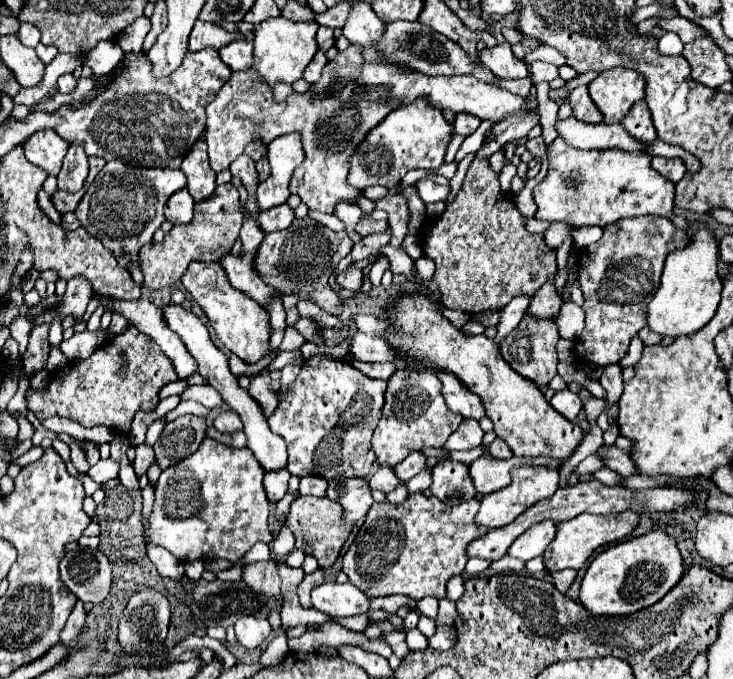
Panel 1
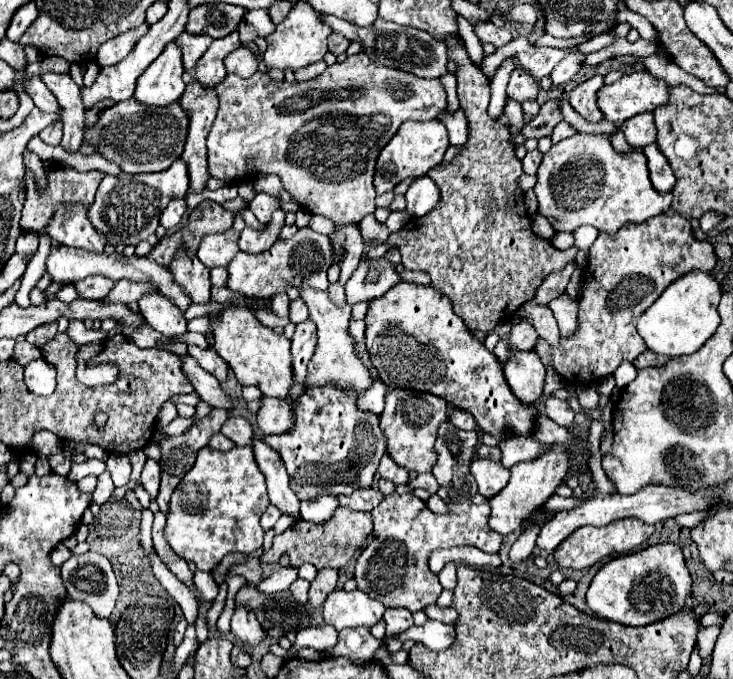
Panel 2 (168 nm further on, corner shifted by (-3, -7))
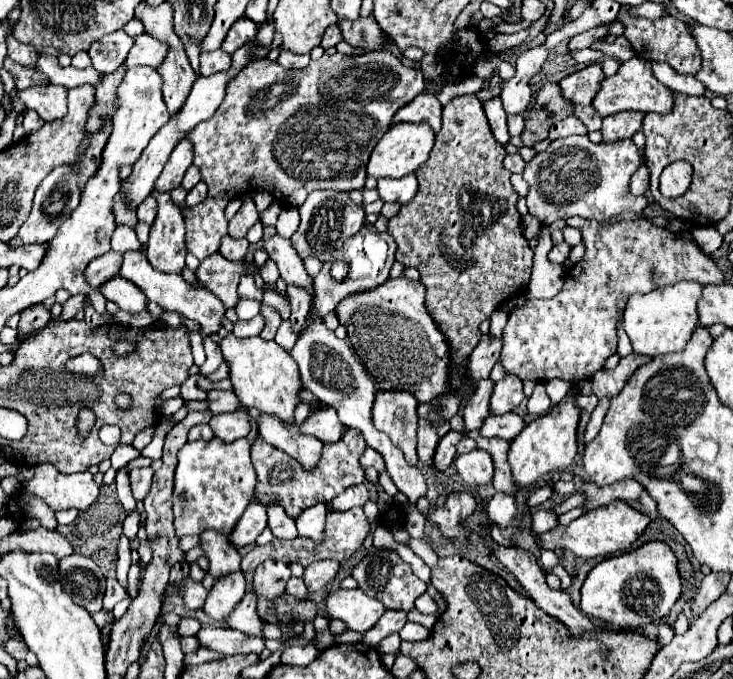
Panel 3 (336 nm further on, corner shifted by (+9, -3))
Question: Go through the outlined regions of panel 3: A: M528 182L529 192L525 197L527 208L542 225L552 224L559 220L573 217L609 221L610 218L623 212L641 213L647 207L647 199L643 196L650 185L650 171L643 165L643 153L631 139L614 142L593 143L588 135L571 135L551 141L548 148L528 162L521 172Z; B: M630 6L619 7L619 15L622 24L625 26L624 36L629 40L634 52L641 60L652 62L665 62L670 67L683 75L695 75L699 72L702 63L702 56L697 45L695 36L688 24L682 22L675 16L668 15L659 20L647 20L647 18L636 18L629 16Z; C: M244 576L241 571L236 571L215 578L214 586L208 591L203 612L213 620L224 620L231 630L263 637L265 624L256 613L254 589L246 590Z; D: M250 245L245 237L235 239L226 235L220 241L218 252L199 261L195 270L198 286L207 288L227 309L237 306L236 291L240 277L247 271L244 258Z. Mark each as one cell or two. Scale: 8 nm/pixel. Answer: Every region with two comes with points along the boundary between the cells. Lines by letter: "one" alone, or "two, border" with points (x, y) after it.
A: two, border (642, 165), (633, 173), (628, 183), (628, 189), (631, 193), (642, 195)
B: one
C: two, border (247, 591), (235, 606), (224, 620)
D: two, border (217, 252), (227, 259), (243, 261)

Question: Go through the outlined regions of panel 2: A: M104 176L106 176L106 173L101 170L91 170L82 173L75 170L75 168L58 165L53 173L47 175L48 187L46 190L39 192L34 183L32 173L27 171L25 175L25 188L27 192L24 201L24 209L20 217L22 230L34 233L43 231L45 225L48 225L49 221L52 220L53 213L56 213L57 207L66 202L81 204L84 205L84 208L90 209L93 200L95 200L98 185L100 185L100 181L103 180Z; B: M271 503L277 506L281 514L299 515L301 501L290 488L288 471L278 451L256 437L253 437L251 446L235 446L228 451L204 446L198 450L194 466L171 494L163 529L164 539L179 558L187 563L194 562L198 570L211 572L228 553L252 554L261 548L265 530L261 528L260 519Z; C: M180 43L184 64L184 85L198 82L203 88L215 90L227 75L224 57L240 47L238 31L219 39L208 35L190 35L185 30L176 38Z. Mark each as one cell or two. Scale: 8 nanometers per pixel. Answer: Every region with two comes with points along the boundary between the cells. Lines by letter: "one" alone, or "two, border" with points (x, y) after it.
A: one
B: two, border (251, 445), (255, 463), (264, 477), (266, 493), (271, 502)
C: two, border (214, 39), (195, 65), (189, 70), (185, 70)

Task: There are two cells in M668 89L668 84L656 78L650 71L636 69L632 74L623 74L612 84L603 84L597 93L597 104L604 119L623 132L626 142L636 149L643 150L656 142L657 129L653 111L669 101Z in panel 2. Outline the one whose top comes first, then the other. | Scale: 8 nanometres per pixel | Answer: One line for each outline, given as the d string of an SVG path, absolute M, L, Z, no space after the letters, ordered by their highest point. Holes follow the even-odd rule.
M638 70L632 74L623 74L612 84L603 84L597 93L597 104L602 111L604 119L608 120L615 129L620 130L623 122L643 114L653 112L655 108L669 101L669 86L664 80L656 78L650 71Z
M643 112L637 116L625 120L620 131L623 132L625 140L636 149L645 148L656 142L657 129L653 112Z

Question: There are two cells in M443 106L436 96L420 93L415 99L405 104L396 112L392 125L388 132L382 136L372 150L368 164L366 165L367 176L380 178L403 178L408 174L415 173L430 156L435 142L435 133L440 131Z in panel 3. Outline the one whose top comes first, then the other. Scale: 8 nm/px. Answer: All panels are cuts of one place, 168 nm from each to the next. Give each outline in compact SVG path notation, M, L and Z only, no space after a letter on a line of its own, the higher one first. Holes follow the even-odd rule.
M420 93L415 99L405 104L396 112L393 124L399 123L423 123L432 127L433 132L439 132L441 128L443 106L436 96Z
M399 123L393 124L388 132L382 136L372 150L368 164L366 165L367 176L380 178L403 178L408 174L415 173L430 156L435 142L435 132L428 124L423 123Z

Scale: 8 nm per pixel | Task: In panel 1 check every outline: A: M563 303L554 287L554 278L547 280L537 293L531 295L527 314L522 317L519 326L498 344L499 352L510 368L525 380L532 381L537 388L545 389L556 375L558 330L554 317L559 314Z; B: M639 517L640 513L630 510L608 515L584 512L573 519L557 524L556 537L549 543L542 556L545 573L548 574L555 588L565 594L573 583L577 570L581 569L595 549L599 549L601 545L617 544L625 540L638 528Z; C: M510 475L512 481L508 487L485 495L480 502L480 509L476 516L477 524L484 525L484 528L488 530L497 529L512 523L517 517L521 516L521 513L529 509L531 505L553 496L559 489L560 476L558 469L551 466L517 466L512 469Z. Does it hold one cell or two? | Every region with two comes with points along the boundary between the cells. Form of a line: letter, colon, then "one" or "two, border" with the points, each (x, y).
A: two, border (528, 313), (531, 318), (553, 318)
B: two, border (576, 570), (567, 567), (547, 573)
C: one

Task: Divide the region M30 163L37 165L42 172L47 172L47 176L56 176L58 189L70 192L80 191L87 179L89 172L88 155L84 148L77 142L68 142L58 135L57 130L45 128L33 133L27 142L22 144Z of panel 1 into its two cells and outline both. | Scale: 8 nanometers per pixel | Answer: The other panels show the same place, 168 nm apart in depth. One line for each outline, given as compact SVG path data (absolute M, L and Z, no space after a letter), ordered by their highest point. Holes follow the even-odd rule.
M45 128L33 133L28 141L22 144L28 161L37 165L42 172L47 172L47 176L59 174L68 147L69 142L52 128Z
M69 142L62 167L57 174L58 189L70 192L80 191L89 172L88 155L77 142Z

